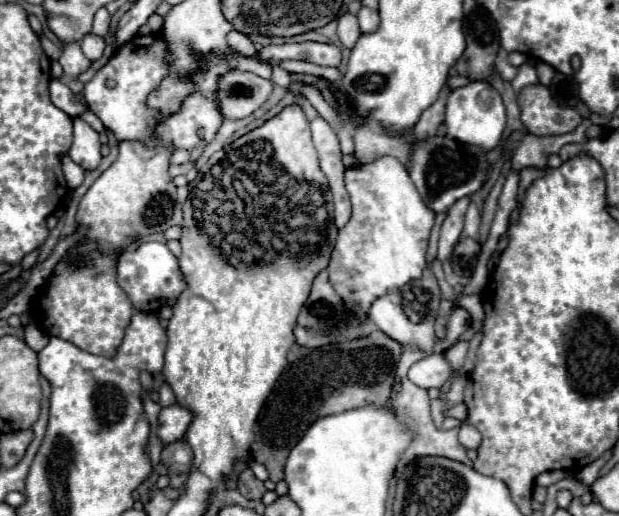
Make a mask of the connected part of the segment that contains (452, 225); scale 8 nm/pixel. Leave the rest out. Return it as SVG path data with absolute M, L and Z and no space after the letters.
M463 197L461 201L455 201L449 211L447 211L447 217L441 225L441 237L439 237L439 253L437 257L441 261L445 261L451 251L453 251L453 245L459 241L461 237L461 231L463 231L463 219L465 219L465 211L467 211L467 205L469 205L469 197Z

